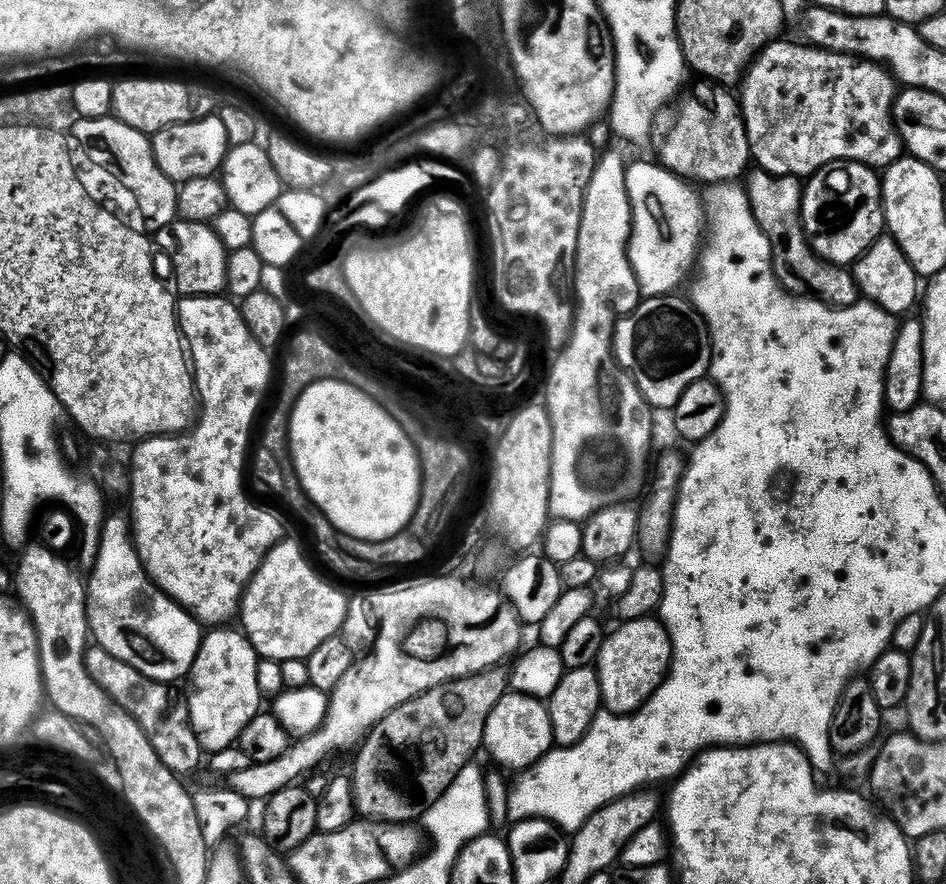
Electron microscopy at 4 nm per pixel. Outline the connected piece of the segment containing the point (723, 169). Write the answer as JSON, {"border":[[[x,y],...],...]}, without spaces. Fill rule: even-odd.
{"border":[[[702,78],[692,88],[691,86],[687,87],[681,93],[674,107],[664,108],[656,115],[650,142],[658,152],[660,156],[658,160],[663,167],[675,173],[681,179],[695,183],[716,184],[715,186],[739,181],[736,179],[739,177],[741,179],[747,173],[752,162],[749,150],[749,136],[746,134],[739,99],[734,94],[732,96],[731,92],[732,90],[725,85]]]}

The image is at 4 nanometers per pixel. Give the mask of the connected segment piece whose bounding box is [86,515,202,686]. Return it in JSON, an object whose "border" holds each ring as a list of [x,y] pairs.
{"border":[[[109,515],[104,522],[104,531],[100,534],[100,553],[91,565],[92,577],[89,575],[86,580],[88,626],[95,643],[105,648],[114,658],[126,662],[146,678],[172,686],[175,685],[175,680],[180,680],[183,676],[185,679],[192,671],[202,643],[202,625],[193,613],[152,583],[140,561],[140,554],[136,551],[133,525],[129,517],[124,516]]]}

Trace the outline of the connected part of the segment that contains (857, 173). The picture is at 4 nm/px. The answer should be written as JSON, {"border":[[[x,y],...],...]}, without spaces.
{"border":[[[840,160],[837,164],[827,164],[807,181],[804,190],[804,233],[812,244],[812,249],[831,264],[855,265],[867,254],[886,232],[884,223],[884,199],[880,189],[882,180],[867,164],[856,164],[853,160]]]}

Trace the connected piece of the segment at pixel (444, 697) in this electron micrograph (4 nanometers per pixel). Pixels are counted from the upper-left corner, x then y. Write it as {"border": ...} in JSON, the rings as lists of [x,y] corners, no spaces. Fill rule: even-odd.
{"border":[[[503,667],[492,668],[489,672],[479,672],[476,676],[467,676],[464,680],[438,686],[406,702],[382,718],[382,722],[378,722],[378,726],[359,745],[355,753],[356,765],[350,771],[356,810],[363,819],[382,824],[416,822],[423,817],[426,809],[434,806],[438,798],[442,798],[442,794],[446,794],[446,790],[450,790],[454,778],[458,778],[464,767],[477,759],[476,751],[481,751],[486,722],[494,706],[498,706],[501,698],[510,691],[509,673],[504,671]]]}

